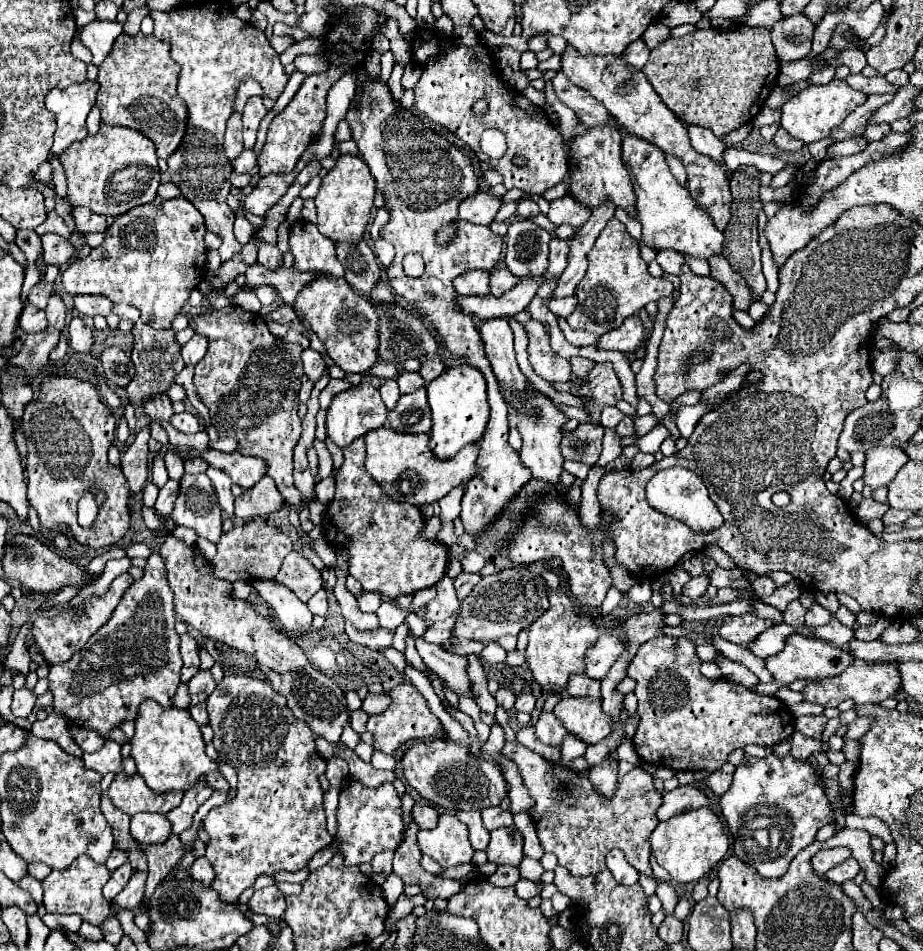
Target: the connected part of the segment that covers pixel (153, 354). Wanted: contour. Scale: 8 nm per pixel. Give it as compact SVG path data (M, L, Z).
M137 321L133 327L133 335L135 335L135 347L131 359L137 371L131 385L127 387L127 399L133 399L137 405L143 405L147 399L167 393L175 383L177 373L185 367L185 363L181 357L181 345L175 341L173 329L153 329L151 325Z

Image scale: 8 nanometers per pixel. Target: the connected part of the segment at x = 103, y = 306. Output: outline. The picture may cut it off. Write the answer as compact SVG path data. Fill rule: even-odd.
M75 297L75 309L81 315L109 315L113 311L113 301L107 301L107 297Z

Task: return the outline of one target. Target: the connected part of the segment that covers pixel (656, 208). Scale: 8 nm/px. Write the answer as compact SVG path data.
M623 135L623 163L629 169L633 191L635 191L635 207L637 219L643 223L643 243L659 249L675 249L681 253L689 253L693 257L707 259L715 253L721 253L723 233L715 227L709 215L691 199L685 187L677 183L671 175L665 153L649 141L643 141L637 135Z

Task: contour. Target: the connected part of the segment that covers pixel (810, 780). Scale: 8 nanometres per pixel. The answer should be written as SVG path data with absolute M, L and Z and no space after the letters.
M747 755L745 761L735 769L733 783L731 783L729 791L721 795L719 803L721 803L721 813L723 813L727 825L733 833L735 857L753 865L763 879L783 877L783 873L787 873L791 859L815 839L817 831L823 825L835 821L833 811L829 809L829 801L823 793L823 787L817 781L817 775L813 773L811 765L801 763L801 761L793 759L791 755L789 757L769 755L765 759L757 759L757 757Z

